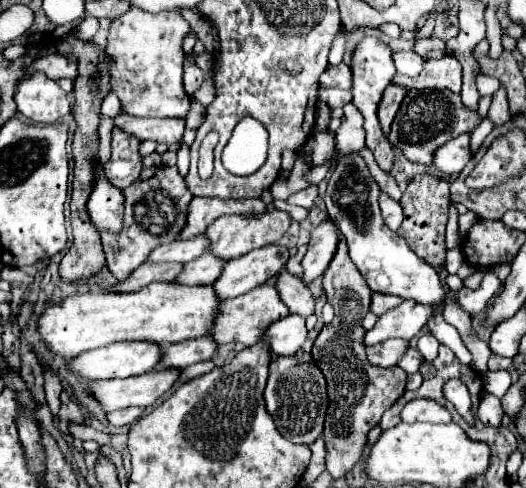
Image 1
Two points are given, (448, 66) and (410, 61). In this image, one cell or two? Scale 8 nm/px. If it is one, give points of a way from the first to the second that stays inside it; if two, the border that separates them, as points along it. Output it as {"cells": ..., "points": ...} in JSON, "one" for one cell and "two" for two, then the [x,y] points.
{"cells":"two","points":[[398,74],[410,78],[418,77],[418,74],[421,74],[422,70],[424,69],[425,61]]}

